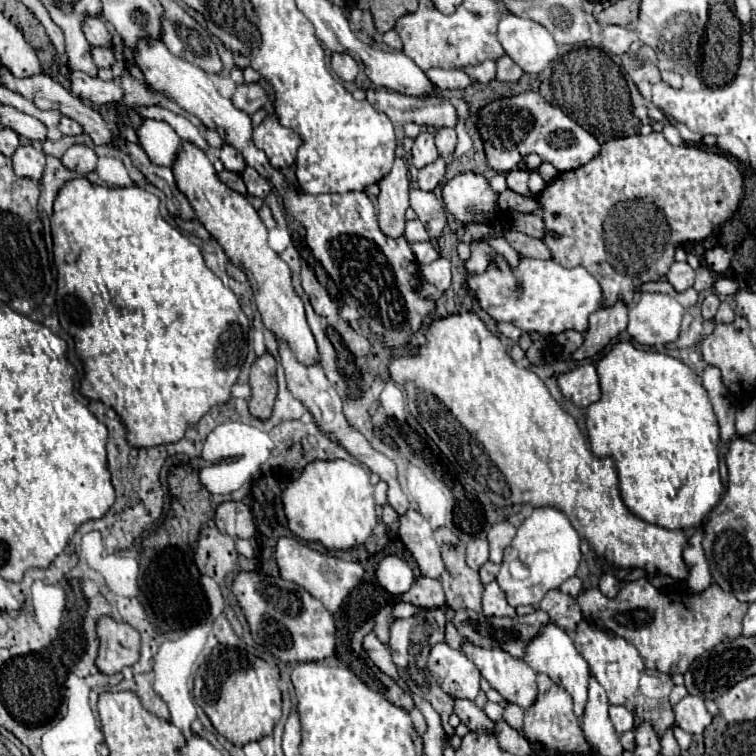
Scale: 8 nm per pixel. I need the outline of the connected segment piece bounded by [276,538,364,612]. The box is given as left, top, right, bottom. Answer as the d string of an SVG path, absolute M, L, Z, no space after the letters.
M280 538L276 544L276 564L280 568L280 576L284 580L296 582L302 588L306 588L314 598L318 598L328 612L336 612L344 598L358 586L358 582L364 576L364 568L358 562L348 562L336 556L328 556L322 552L316 552L308 548L306 544L294 540L294 538Z

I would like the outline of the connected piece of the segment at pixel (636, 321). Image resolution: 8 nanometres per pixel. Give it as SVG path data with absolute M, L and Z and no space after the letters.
M642 292L630 306L628 334L642 346L674 342L680 334L684 308L668 294Z

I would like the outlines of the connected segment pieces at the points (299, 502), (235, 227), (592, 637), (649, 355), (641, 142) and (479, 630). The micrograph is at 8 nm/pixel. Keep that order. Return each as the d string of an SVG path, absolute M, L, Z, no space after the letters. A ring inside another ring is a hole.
M314 460L306 464L300 476L282 492L282 502L290 530L330 550L346 550L364 544L378 524L370 476L360 464L350 460Z
M182 142L180 148L182 148L182 156L176 156L176 162L172 166L174 178L178 180L178 188L182 188L182 192L190 200L196 218L222 244L228 258L238 268L242 268L244 274L248 276L264 326L278 340L284 340L290 346L298 362L302 362L304 366L318 364L320 358L318 358L316 340L306 322L304 304L292 286L292 272L288 264L268 246L268 230L262 224L258 212L242 194L230 190L226 184L218 180L216 170L204 150L200 150L190 142Z
M582 618L576 626L576 634L574 634L574 642L576 642L576 648L578 652L584 656L584 660L588 662L590 666L590 672L596 676L596 680L604 686L606 694L608 694L608 700L610 704L622 704L626 708L630 708L632 712L636 712L636 720L646 720L654 726L654 730L658 732L658 736L664 734L664 730L668 726L674 724L674 712L672 712L672 706L668 702L668 694L674 686L674 682L670 680L668 674L662 674L658 670L648 670L644 666L644 660L640 658L638 650L628 644L624 638L618 638L618 636L612 636L608 634L606 630L594 626L594 622L590 618ZM642 674L650 674L650 676L656 676L664 682L664 692L660 698L652 700L652 698L646 698L640 690L640 676Z
M616 342L596 362L596 372L602 396L586 410L588 440L594 454L606 454L614 460L624 504L632 514L650 524L674 526L674 530L700 526L722 498L724 486L718 472L720 430L708 392L696 372L678 358L640 350L632 342Z
M660 132L648 136L634 134L626 138L614 138L602 146L600 156L586 162L578 170L558 174L550 186L538 196L542 202L542 218L548 232L544 240L552 250L552 256L564 268L582 266L600 284L604 292L604 304L614 304L618 296L626 302L632 300L640 284L660 280L674 262L676 246L684 242L704 240L716 226L724 224L738 208L742 198L742 174L728 158L704 152L694 144L670 144Z
M462 610L462 612L456 612L456 616L454 616L454 624L456 624L462 638L474 640L474 644L502 648L518 658L524 656L526 644L538 634L538 628L542 624L548 624L548 622L550 622L550 618L542 610L536 610L536 612L526 614L526 616L514 616L514 618L486 618L484 614L478 614L474 610Z

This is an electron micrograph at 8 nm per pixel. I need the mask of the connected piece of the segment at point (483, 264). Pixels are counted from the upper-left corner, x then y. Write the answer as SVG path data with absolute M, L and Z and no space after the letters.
M476 240L470 242L470 258L464 260L464 270L466 274L482 274L488 270L488 266L496 264L496 250L486 242L486 240Z

